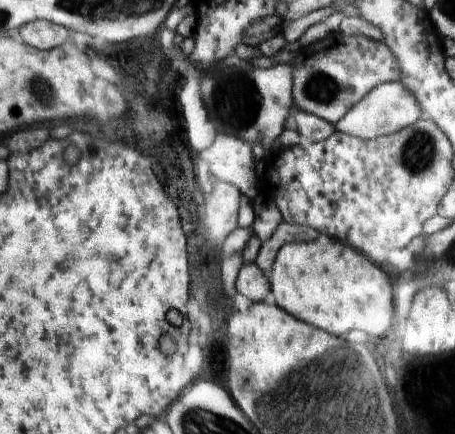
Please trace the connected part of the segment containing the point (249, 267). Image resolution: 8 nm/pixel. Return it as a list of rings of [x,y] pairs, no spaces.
[[[256,261],[242,263],[235,285],[238,293],[248,297],[253,303],[264,301],[272,290],[268,274],[258,267]]]

